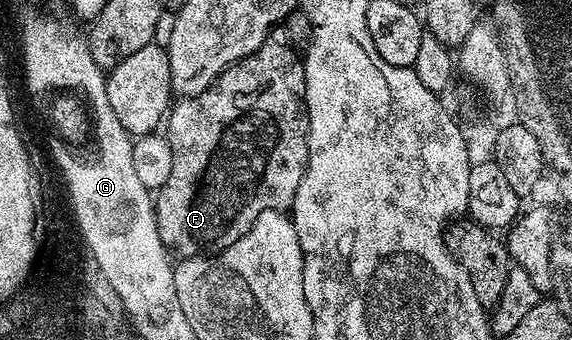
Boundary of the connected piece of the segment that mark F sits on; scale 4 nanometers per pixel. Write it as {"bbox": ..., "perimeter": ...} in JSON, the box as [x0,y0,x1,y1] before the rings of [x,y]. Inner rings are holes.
{"bbox":[154,40,308,259],"perimeter":[[[269,40],[261,44],[258,49],[255,50],[250,56],[246,56],[241,62],[236,62],[232,66],[228,66],[219,76],[215,82],[210,84],[210,88],[206,88],[200,94],[195,94],[193,98],[180,98],[179,100],[171,103],[170,109],[166,115],[166,137],[170,144],[170,152],[174,156],[174,164],[170,168],[170,180],[166,180],[166,184],[155,195],[154,209],[156,212],[156,223],[158,224],[158,236],[162,236],[162,244],[173,255],[179,256],[181,259],[194,258],[203,255],[205,252],[215,252],[217,250],[225,250],[230,248],[230,244],[234,244],[234,240],[238,240],[238,236],[245,234],[250,227],[254,224],[254,220],[258,220],[258,216],[262,216],[264,210],[282,210],[285,212],[291,211],[292,201],[294,200],[294,192],[298,192],[298,184],[302,180],[302,176],[306,172],[308,167],[308,105],[304,97],[306,96],[306,80],[304,79],[304,63],[301,55],[297,53],[295,49],[287,41],[281,40],[281,42],[275,42],[275,40]]]}

